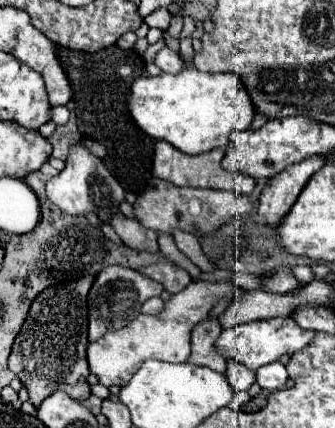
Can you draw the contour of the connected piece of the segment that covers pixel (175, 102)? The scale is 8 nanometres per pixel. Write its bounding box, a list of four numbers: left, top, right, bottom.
[129,69,255,155]

